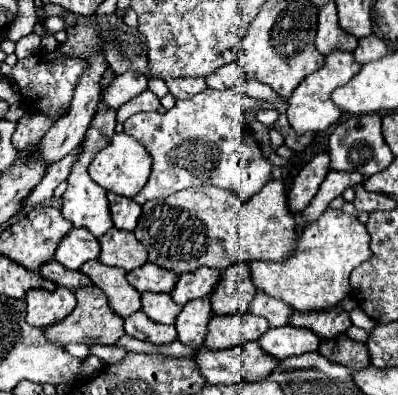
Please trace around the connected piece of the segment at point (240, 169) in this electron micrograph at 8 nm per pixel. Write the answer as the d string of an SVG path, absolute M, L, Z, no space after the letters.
M236 84L226 90L206 88L204 92L196 94L190 100L176 100L174 108L170 108L166 114L144 112L144 114L134 114L124 122L124 132L136 138L142 146L146 146L148 154L152 156L152 174L146 186L134 196L138 204L144 204L146 200L154 198L166 198L184 188L198 188L210 184L234 190L246 202L254 192L262 188L262 184L266 184L272 178L272 164L262 156L252 134L244 130L244 116L242 116L244 108L238 102L238 94L244 94L242 84Z

